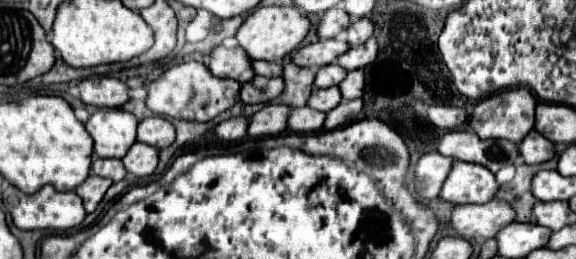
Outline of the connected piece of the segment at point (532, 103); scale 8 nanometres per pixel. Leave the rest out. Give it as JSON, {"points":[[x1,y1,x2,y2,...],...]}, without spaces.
{"points":[[524,87,506,89,506,91,500,91,484,101,480,101,474,107,474,113,472,113,468,125,474,133,480,135,480,139,508,139,508,141,520,143,520,139,524,139,524,135,528,135,528,131,534,129,536,105,538,105,538,101,530,93,530,89,524,89]]}

